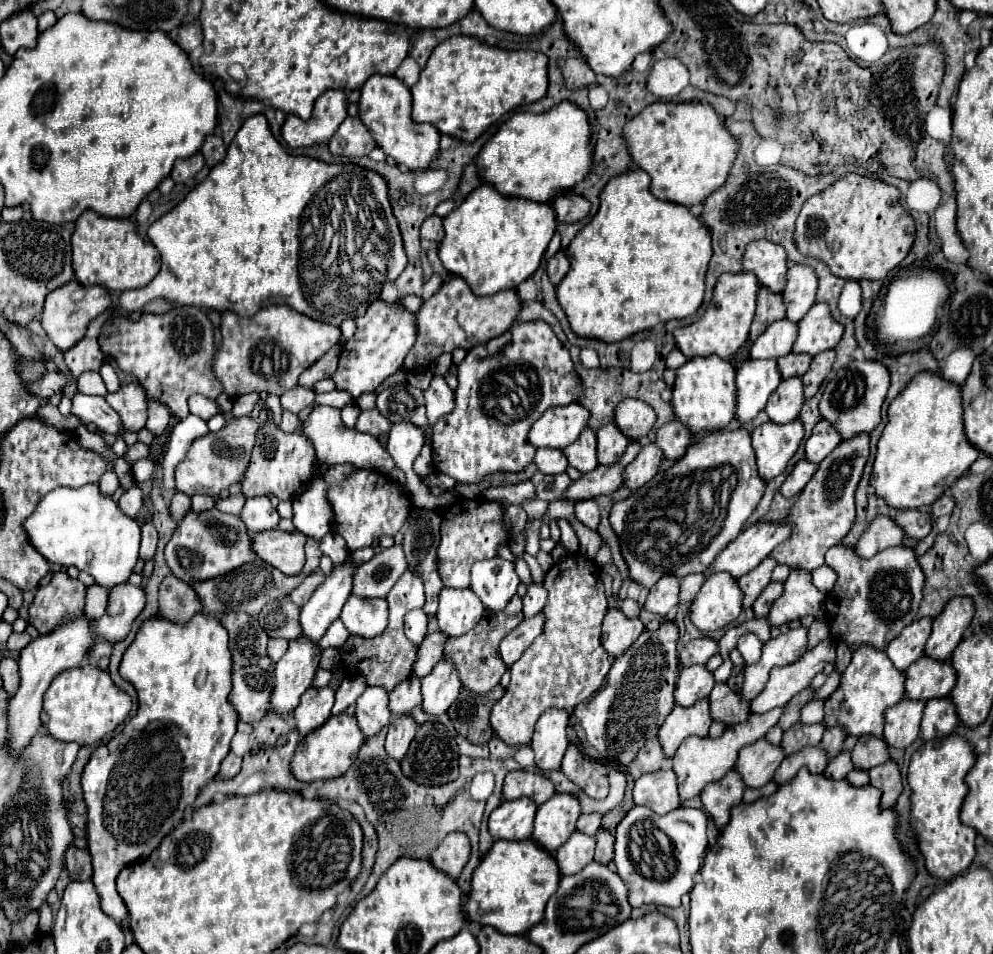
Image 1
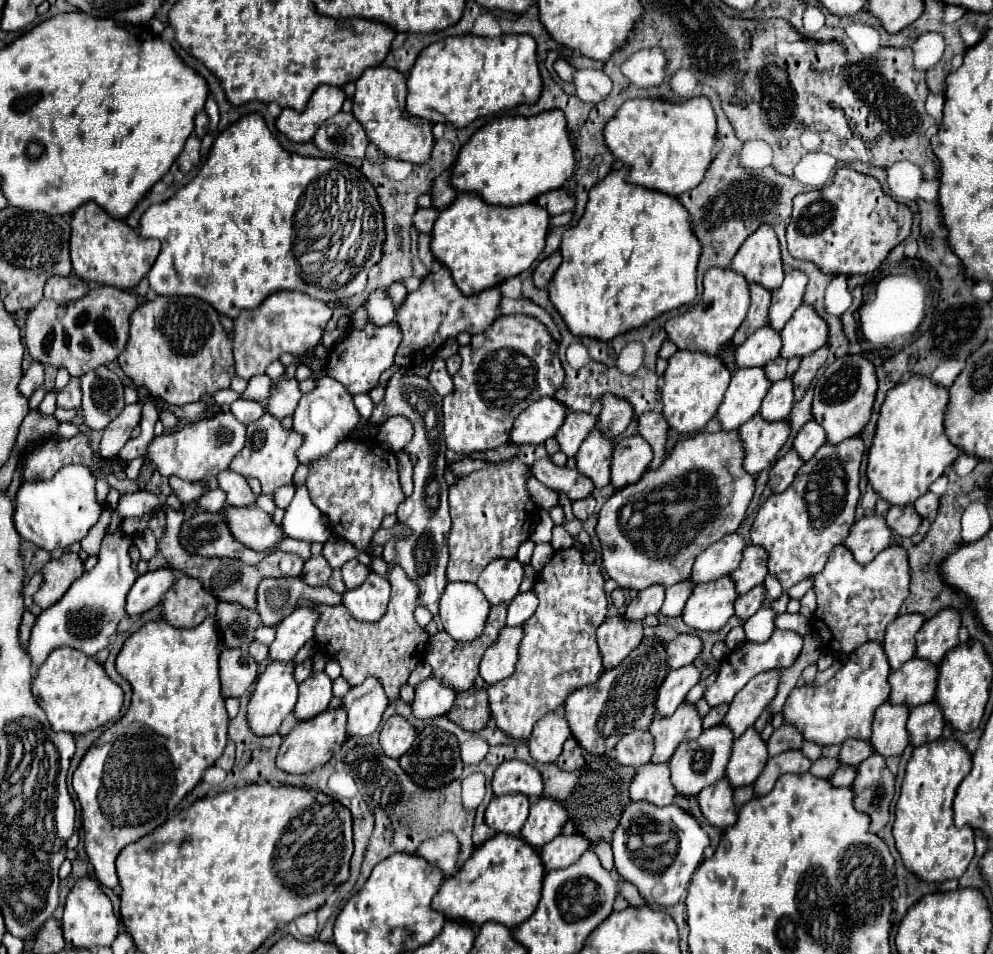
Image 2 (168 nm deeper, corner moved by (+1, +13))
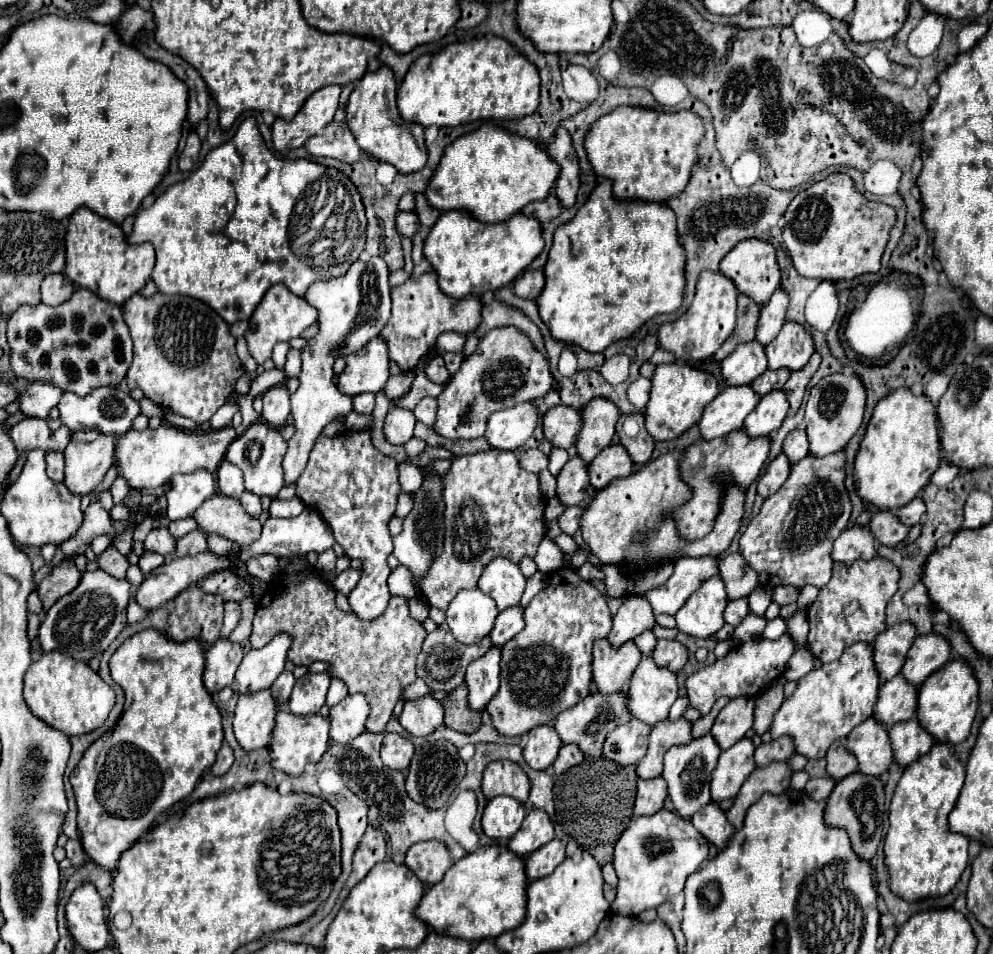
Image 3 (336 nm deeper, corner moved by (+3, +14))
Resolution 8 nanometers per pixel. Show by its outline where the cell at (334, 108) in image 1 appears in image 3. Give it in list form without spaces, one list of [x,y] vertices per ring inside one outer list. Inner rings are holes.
[[[324,86],[304,102],[300,112],[290,122],[276,118],[272,126],[274,148],[300,148],[310,136],[320,134],[322,128],[334,120],[338,110],[338,96],[340,86]]]

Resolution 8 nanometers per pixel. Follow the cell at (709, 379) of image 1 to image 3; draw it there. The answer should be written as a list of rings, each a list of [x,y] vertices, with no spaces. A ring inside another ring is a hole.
[[[660,364],[652,376],[650,400],[644,410],[646,430],[654,440],[672,440],[696,424],[706,408],[706,404],[720,392],[720,382],[704,370],[698,370],[690,364]]]

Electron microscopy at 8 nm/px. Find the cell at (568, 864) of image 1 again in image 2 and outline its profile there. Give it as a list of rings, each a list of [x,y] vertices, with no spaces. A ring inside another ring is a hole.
[[[576,833],[558,835],[550,843],[540,849],[540,859],[546,871],[570,867],[584,851],[588,849],[588,841]]]

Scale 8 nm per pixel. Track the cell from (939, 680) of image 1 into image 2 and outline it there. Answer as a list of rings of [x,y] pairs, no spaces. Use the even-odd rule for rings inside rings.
[[[910,659],[898,671],[892,671],[888,677],[890,683],[890,699],[892,705],[908,705],[918,707],[930,703],[936,691],[936,667],[928,661]]]

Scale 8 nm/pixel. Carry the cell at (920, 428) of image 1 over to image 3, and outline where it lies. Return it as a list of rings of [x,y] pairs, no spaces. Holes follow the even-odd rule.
[[[898,388],[884,396],[870,418],[860,452],[854,462],[854,482],[860,498],[880,510],[898,510],[912,502],[940,466],[936,406],[928,396],[916,396],[910,388]]]

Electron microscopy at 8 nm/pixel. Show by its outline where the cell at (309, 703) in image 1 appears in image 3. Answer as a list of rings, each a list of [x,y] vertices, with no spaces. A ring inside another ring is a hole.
[[[306,674],[298,678],[288,700],[290,712],[302,716],[318,714],[318,710],[326,702],[328,686],[330,686],[330,676],[326,674]]]

